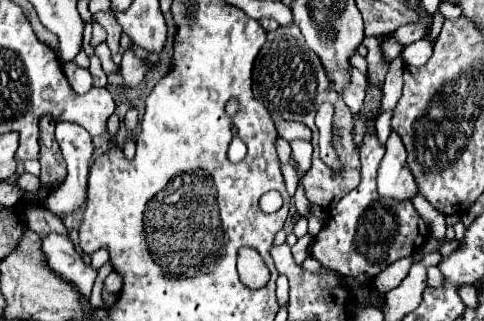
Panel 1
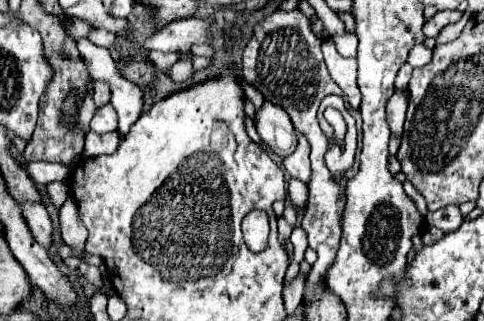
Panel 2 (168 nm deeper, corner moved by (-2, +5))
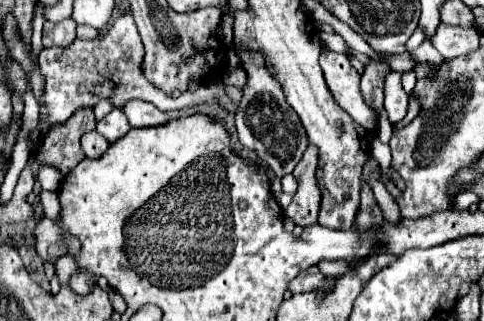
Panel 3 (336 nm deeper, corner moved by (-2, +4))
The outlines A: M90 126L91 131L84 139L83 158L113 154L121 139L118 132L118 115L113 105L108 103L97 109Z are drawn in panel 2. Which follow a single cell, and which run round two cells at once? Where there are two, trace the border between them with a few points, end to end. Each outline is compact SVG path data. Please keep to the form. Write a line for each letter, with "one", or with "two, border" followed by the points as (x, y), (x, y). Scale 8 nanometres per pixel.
A: two, border (91, 131), (100, 134), (117, 131)

